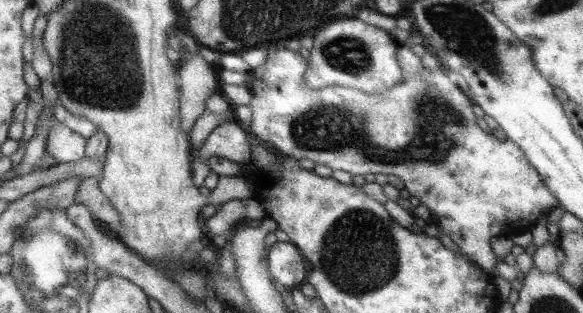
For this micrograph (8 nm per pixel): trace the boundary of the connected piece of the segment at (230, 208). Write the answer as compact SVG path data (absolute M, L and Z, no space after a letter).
M234 199L218 206L216 214L210 218L203 219L204 235L207 240L211 237L221 235L231 238L233 228L242 216L242 202L244 200Z

